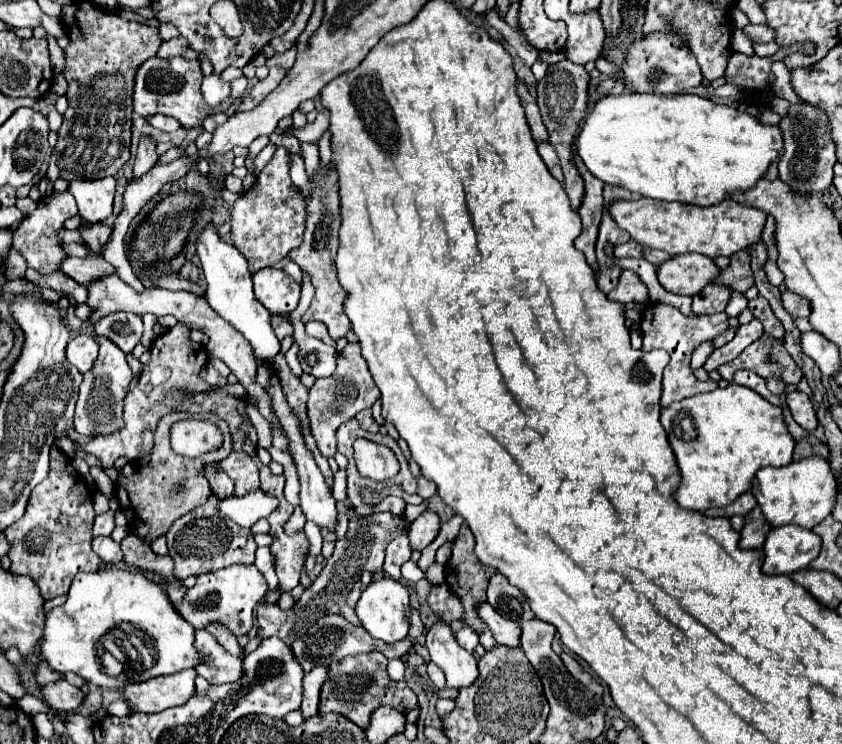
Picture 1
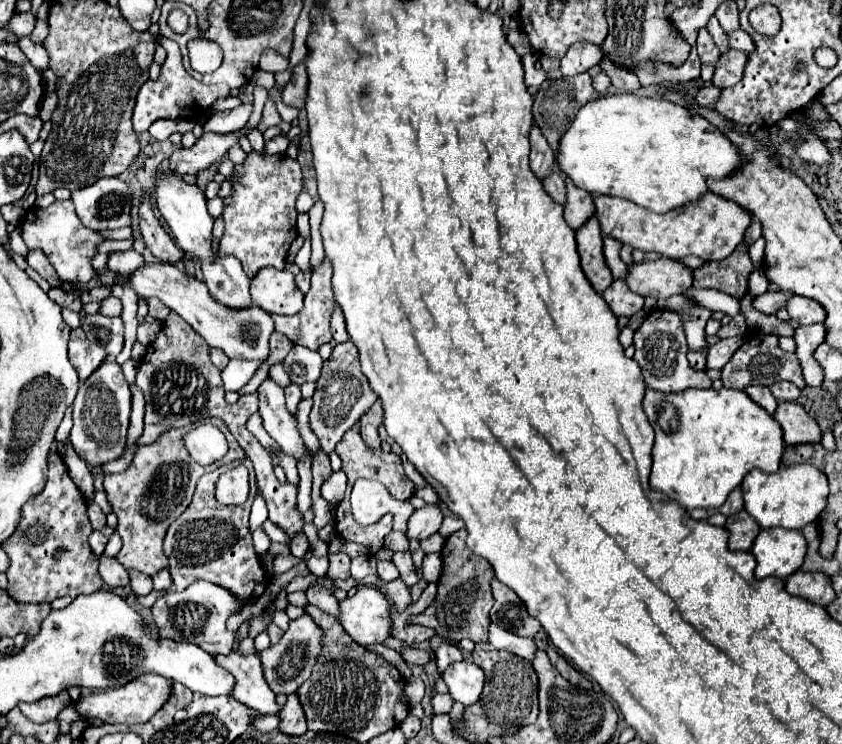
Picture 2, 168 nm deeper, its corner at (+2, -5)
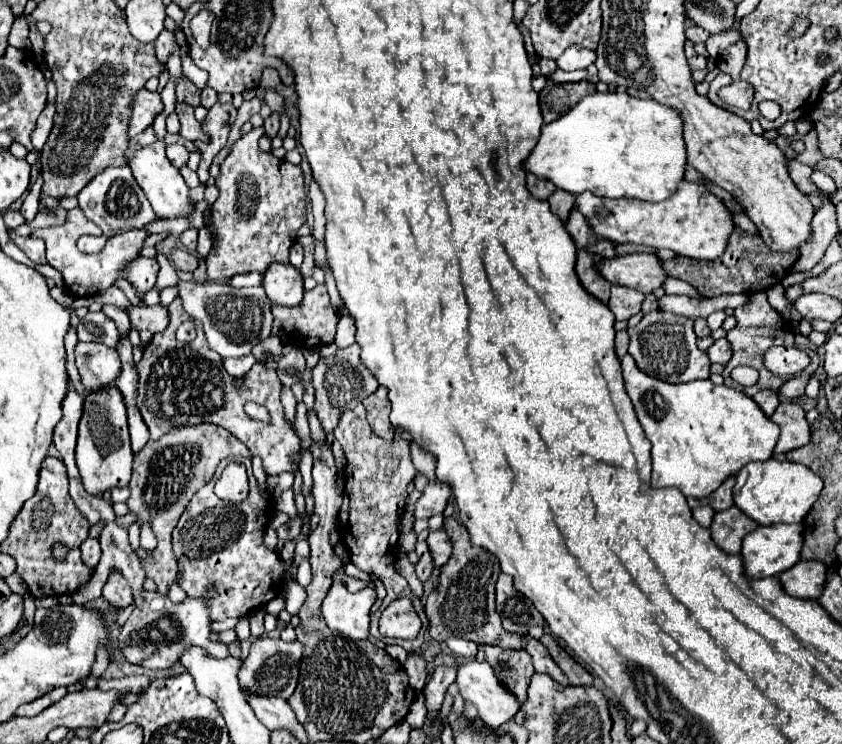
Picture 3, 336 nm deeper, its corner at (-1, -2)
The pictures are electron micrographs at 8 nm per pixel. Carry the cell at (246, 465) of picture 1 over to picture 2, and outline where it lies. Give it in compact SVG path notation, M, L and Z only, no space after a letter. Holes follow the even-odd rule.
M237 459L229 465L205 473L199 479L189 509L185 509L185 513L167 529L165 535L165 555L169 559L169 571L175 591L183 591L193 581L205 579L233 591L237 597L243 597L245 601L257 597L255 589L265 581L265 571L261 567L259 557L253 551L253 541L249 533L249 511L255 495L256 475L249 459ZM237 465L245 465L251 471L249 499L243 505L219 505L219 501L215 501L215 481L221 473Z

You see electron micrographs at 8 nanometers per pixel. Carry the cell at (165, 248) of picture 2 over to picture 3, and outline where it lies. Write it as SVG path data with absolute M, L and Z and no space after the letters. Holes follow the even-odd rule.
M176 250L172 256L170 256L172 264L182 270L182 272L194 272L198 268L198 258L188 254L188 252L182 252L182 250Z

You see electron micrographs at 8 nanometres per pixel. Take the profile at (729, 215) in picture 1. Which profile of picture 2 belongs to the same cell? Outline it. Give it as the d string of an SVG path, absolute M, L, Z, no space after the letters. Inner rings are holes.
M707 193L699 203L685 205L681 209L657 215L641 205L623 201L621 197L599 195L595 197L595 215L601 223L603 235L613 235L625 245L641 251L657 251L669 259L683 259L687 255L697 257L729 257L743 241L745 231L751 225L751 215L737 203L723 199L715 193Z

